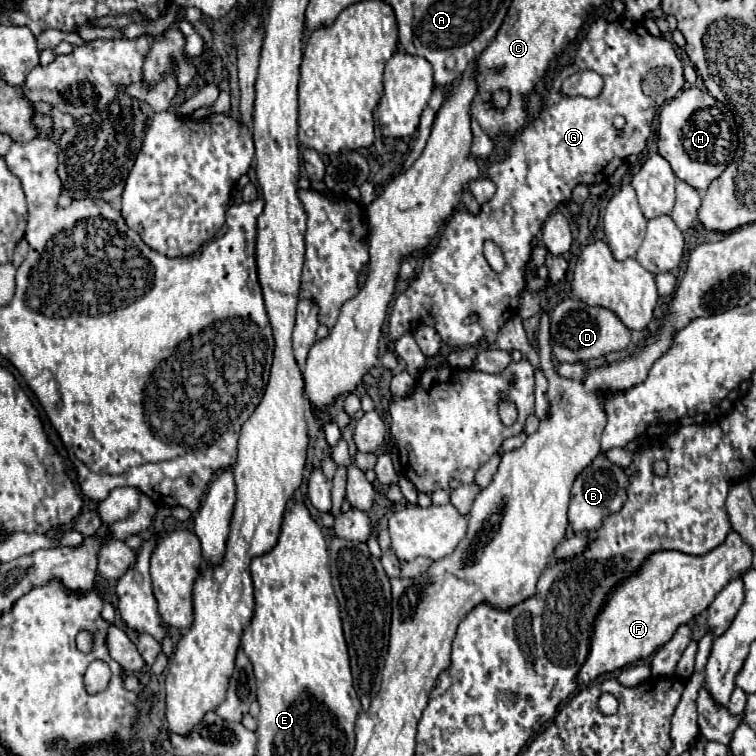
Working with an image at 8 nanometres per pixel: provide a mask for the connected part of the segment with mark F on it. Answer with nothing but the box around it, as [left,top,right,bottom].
[579,529,753,683]

